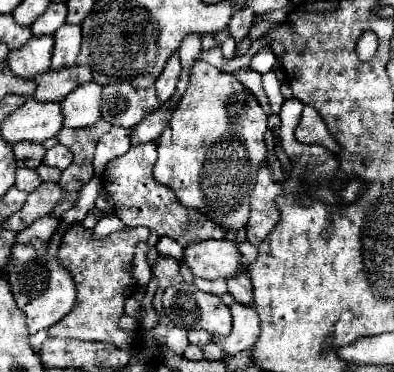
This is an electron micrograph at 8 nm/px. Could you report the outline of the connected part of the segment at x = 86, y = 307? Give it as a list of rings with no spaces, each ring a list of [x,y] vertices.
[[[125,228],[121,232],[111,232],[105,238],[105,246],[69,246],[69,236],[63,236],[63,244],[69,252],[59,252],[61,262],[71,270],[77,288],[77,300],[73,310],[63,316],[55,326],[49,328],[49,336],[57,338],[77,338],[77,340],[99,340],[117,346],[119,350],[135,350],[135,332],[123,330],[119,326],[123,304],[135,292],[135,280],[131,276],[133,256],[139,242],[147,242],[149,230],[145,228]]]

